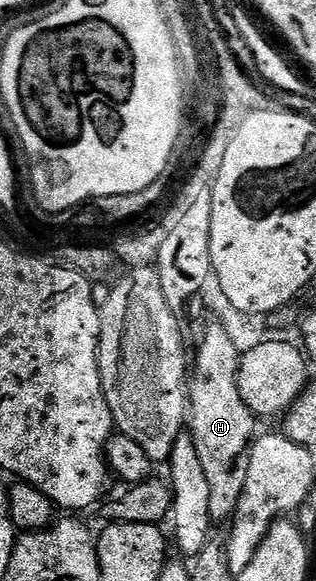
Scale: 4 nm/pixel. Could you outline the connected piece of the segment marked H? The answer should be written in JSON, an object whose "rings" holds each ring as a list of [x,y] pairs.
{"rings":[[[210,327],[202,344],[198,347],[198,356],[193,356],[192,370],[188,375],[188,434],[196,445],[196,454],[200,457],[200,466],[204,469],[204,477],[208,480],[208,513],[211,524],[226,523],[235,518],[240,497],[244,493],[246,480],[246,460],[248,452],[256,438],[254,423],[256,417],[244,405],[244,397],[240,397],[238,388],[238,361],[240,350],[234,339],[222,327]]]}

